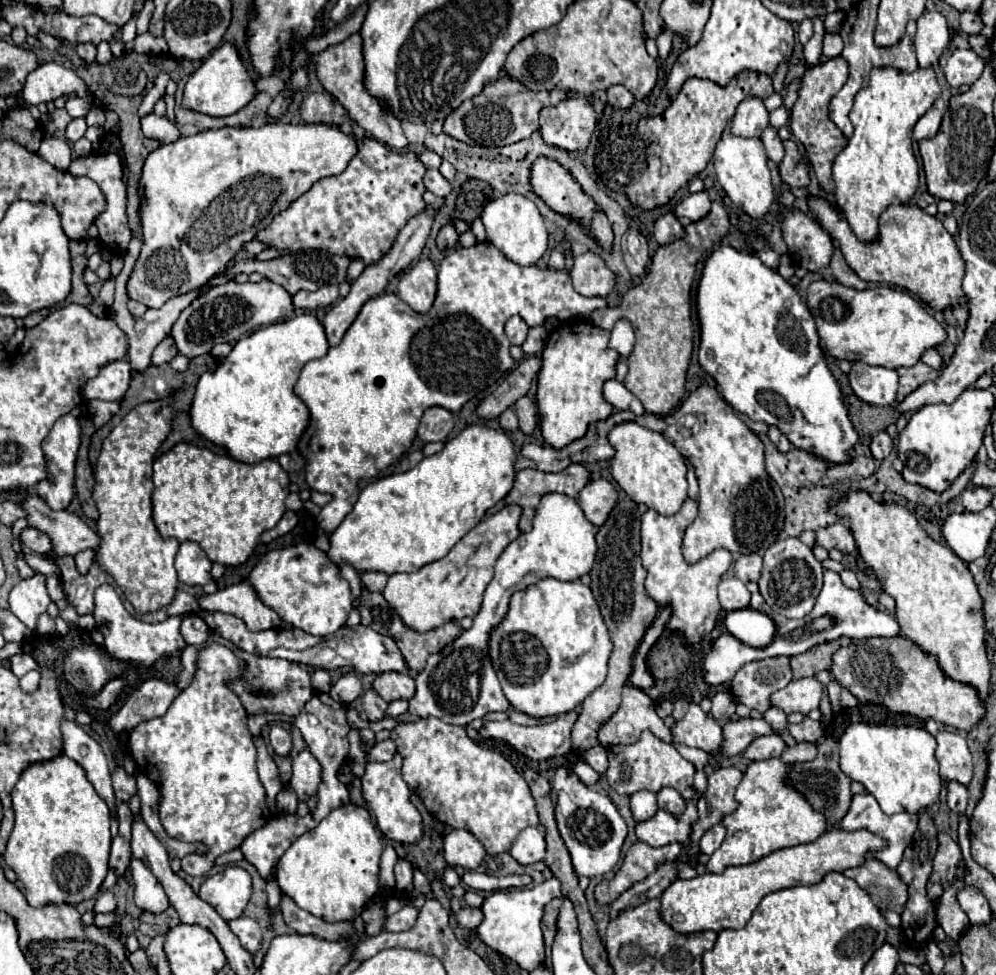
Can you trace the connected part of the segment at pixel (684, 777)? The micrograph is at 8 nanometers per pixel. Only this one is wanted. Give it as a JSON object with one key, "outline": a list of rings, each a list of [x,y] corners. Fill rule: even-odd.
{"outline":[[[644,731],[632,745],[614,745],[608,749],[608,769],[604,773],[608,785],[618,795],[632,795],[640,789],[658,793],[662,787],[674,787],[684,799],[694,799],[694,765],[686,761],[674,745],[660,741],[652,731]]]}

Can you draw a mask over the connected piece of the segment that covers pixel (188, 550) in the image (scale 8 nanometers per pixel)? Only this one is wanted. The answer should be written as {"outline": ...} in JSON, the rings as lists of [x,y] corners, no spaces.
{"outline":[[[192,541],[180,545],[180,551],[176,555],[176,571],[178,571],[178,579],[186,585],[210,583],[210,563],[208,561],[196,563],[196,543]]]}

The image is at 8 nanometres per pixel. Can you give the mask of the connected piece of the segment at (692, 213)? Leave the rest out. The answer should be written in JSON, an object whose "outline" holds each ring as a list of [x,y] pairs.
{"outline":[[[700,191],[700,193],[694,193],[694,195],[688,195],[682,203],[690,203],[688,207],[688,213],[678,213],[678,215],[682,215],[682,217],[688,217],[688,219],[692,219],[692,221],[698,221],[698,219],[702,219],[708,211],[710,211],[710,199],[708,199],[708,195],[706,195],[706,191]]]}

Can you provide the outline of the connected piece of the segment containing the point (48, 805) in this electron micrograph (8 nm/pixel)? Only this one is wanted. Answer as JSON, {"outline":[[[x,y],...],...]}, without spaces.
{"outline":[[[68,755],[26,767],[12,789],[16,823],[10,833],[4,861],[24,885],[30,905],[76,905],[100,889],[108,873],[110,811],[104,799],[86,779],[80,763]]]}

